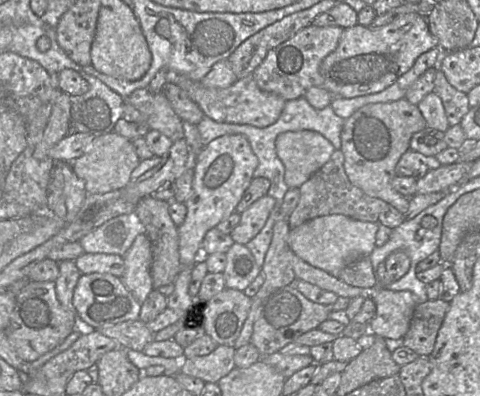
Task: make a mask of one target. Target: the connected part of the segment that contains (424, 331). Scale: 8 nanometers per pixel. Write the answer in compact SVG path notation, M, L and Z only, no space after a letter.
M428 299L419 303L414 310L409 330L403 337L403 346L413 350L419 357L429 357L449 305L447 299Z

